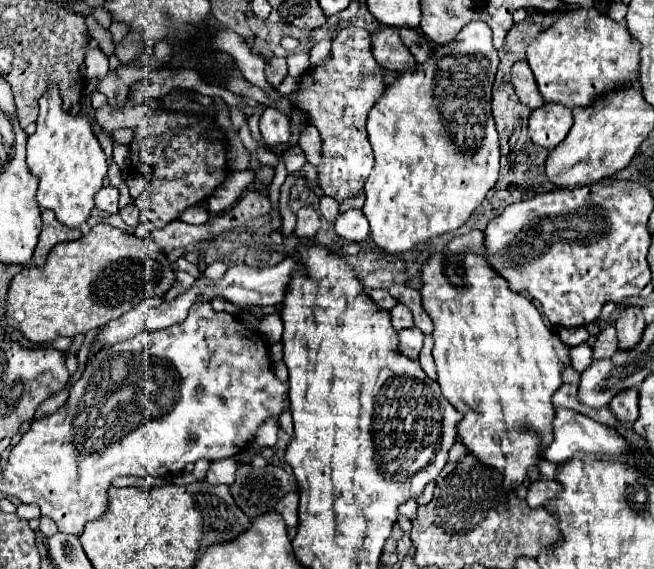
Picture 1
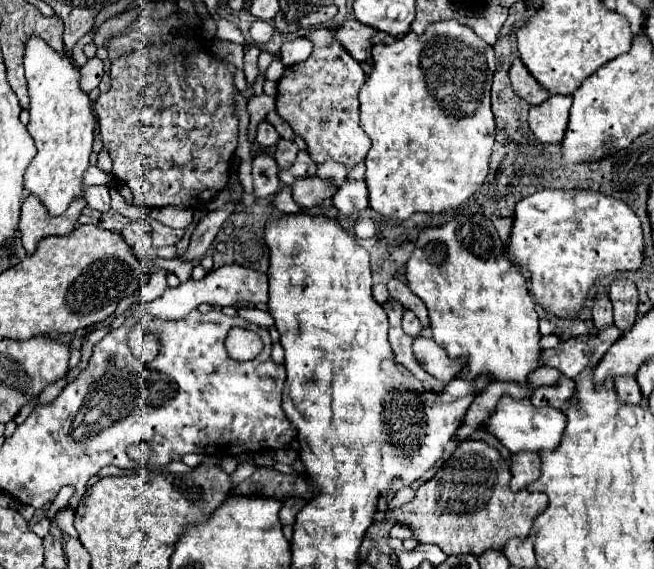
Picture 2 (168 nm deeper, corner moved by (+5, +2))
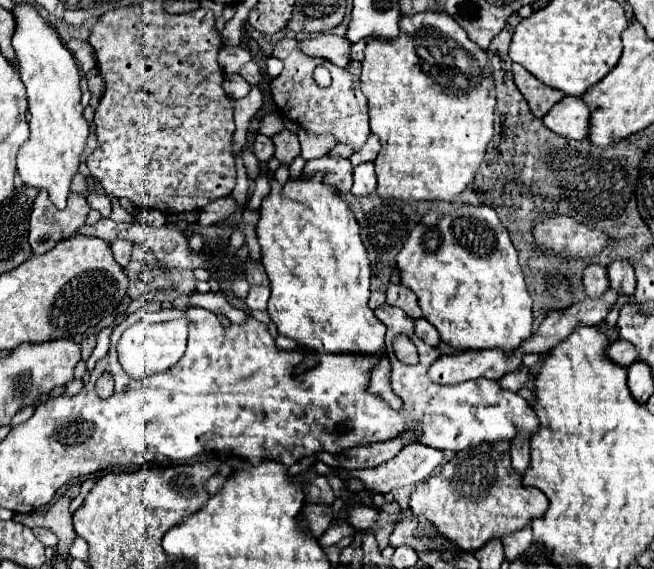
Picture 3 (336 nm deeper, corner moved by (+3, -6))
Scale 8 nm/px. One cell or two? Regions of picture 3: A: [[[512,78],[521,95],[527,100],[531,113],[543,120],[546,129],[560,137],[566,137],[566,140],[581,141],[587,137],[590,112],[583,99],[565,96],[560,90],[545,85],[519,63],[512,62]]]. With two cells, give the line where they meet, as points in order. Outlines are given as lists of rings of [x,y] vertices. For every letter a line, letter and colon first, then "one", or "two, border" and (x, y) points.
A: two, border (566, 96), (563, 96), (542, 118)

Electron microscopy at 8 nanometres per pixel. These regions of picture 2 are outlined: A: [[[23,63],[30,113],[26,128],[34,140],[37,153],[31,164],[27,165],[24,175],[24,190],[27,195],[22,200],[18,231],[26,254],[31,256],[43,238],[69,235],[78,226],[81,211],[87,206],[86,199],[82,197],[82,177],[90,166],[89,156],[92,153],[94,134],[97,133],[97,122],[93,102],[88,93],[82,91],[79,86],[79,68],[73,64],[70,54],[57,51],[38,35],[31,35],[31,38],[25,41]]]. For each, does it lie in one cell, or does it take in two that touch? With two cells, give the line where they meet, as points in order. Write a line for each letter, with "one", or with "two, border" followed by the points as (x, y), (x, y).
A: two, border (27, 194), (34, 194), (52, 215), (62, 213), (76, 198), (81, 196)

